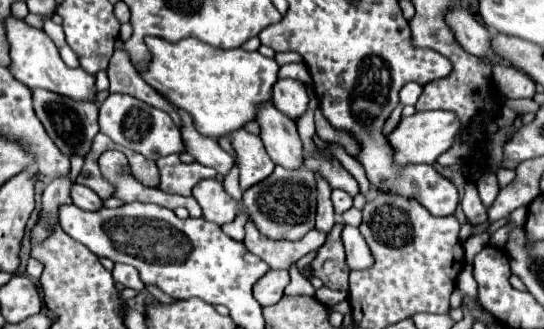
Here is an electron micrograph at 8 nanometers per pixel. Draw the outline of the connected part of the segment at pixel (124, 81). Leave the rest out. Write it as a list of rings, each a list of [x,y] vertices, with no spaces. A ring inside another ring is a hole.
[[[118,48],[114,50],[112,58],[110,58],[110,66],[108,66],[108,78],[110,78],[110,92],[124,92],[124,94],[132,94],[156,108],[162,108],[170,114],[172,120],[180,127],[180,118],[177,110],[164,98],[160,96],[156,90],[152,90],[136,72],[134,64],[128,58],[128,52]]]

